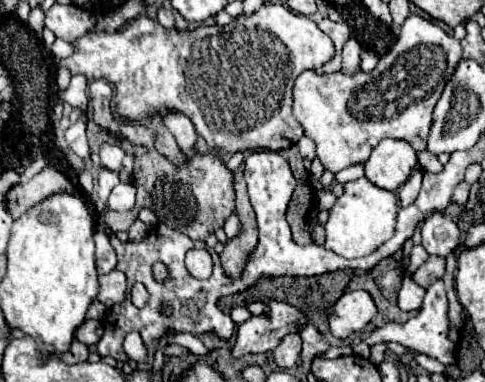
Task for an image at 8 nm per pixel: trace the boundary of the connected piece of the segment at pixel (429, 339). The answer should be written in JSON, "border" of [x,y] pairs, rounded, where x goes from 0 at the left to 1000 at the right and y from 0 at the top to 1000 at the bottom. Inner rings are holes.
{"border":[[[899,736],[895,746],[887,746],[878,757],[878,772],[874,772],[874,793],[866,804],[866,814],[845,830],[837,846],[796,846],[788,856],[779,856],[759,887],[755,898],[759,903],[775,903],[784,893],[812,893],[812,898],[825,898],[841,914],[854,914],[854,919],[866,919],[891,940],[903,940],[911,945],[915,955],[928,955],[928,950],[940,950],[940,898],[928,893],[924,882],[924,866],[928,866],[928,835],[924,835],[924,777],[920,777],[920,762],[915,762],[915,746],[911,736]]]}

